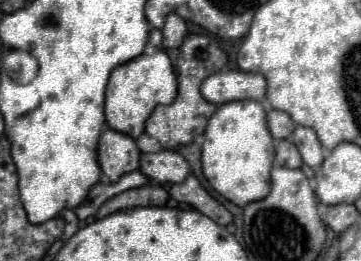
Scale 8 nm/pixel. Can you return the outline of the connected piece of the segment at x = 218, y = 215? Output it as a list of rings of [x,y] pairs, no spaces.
[[[189,175],[183,183],[179,185],[167,185],[167,191],[169,195],[179,201],[179,203],[187,203],[191,205],[193,209],[201,211],[203,215],[211,217],[217,225],[229,225],[233,221],[233,215],[217,201],[213,199],[205,189],[203,185],[195,179],[195,175]]]

